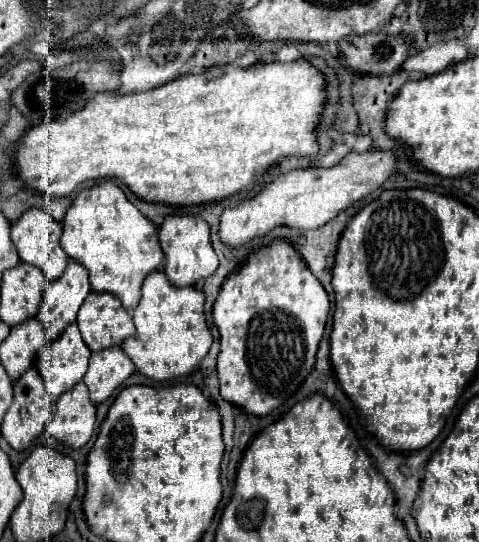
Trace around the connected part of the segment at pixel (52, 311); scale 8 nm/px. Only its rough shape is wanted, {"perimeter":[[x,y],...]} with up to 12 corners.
{"perimeter":[[68,261],[38,313],[48,343],[76,321],[88,269]]}

